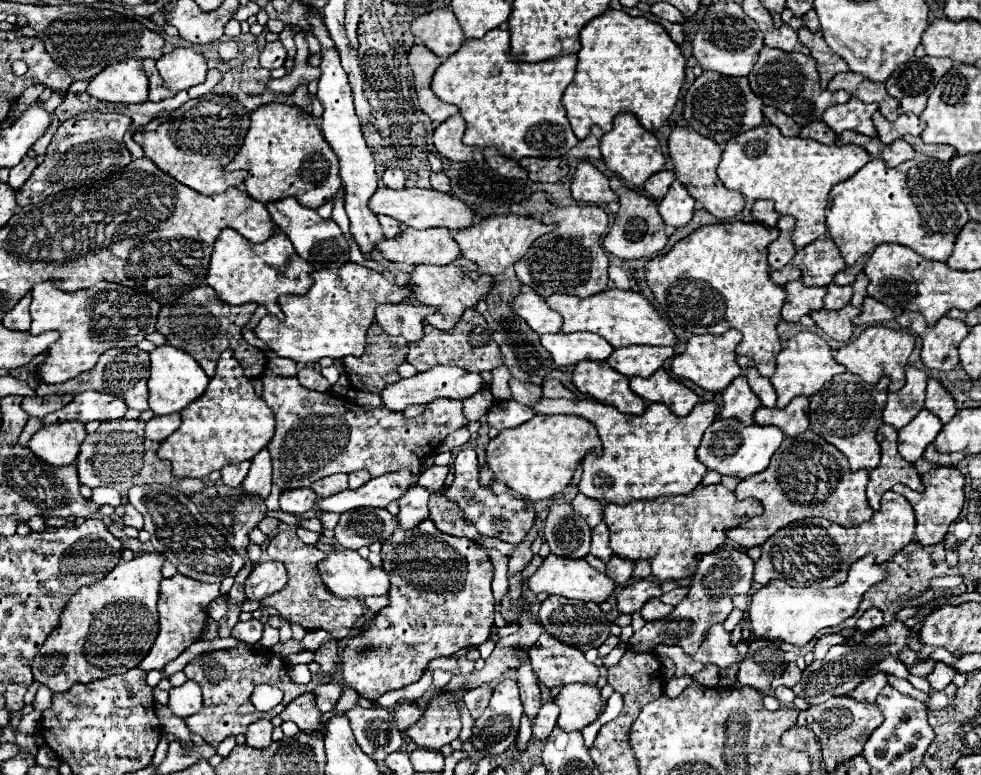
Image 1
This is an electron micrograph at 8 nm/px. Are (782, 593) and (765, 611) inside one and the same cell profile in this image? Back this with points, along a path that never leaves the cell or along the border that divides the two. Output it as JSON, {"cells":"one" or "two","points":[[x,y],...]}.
{"cells":"one","points":[[774,603]]}

